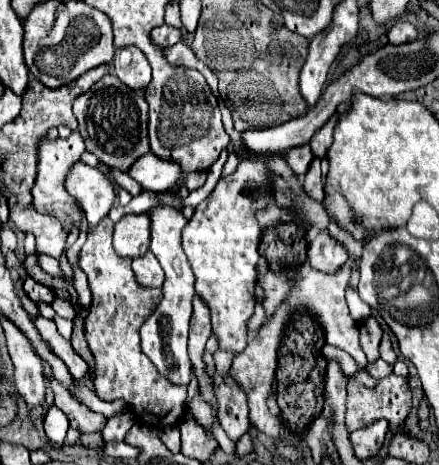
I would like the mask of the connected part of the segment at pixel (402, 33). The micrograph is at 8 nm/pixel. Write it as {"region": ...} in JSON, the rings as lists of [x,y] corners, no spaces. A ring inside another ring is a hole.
{"region":[[[398,19],[390,29],[388,29],[388,41],[390,43],[406,43],[406,41],[414,41],[418,37],[416,27],[410,21]]]}

